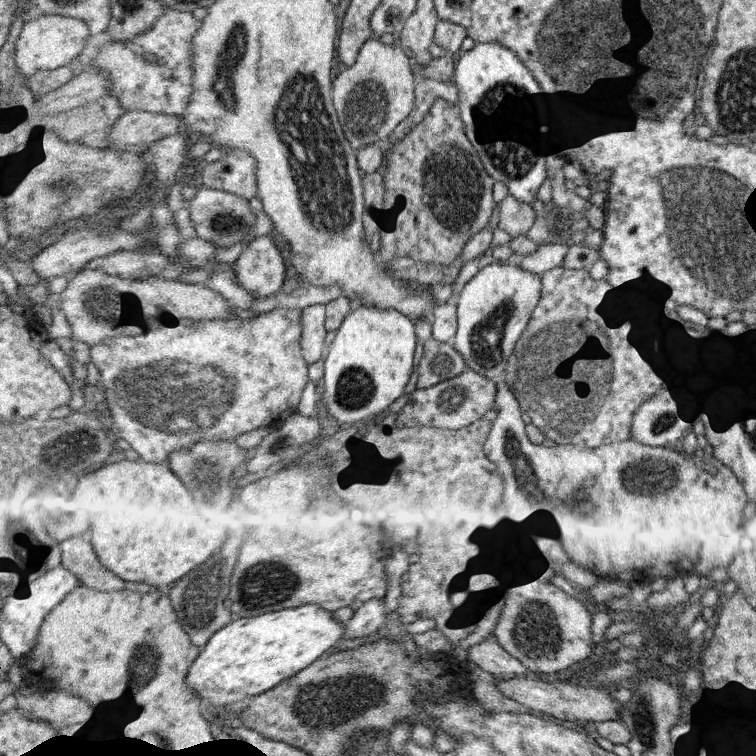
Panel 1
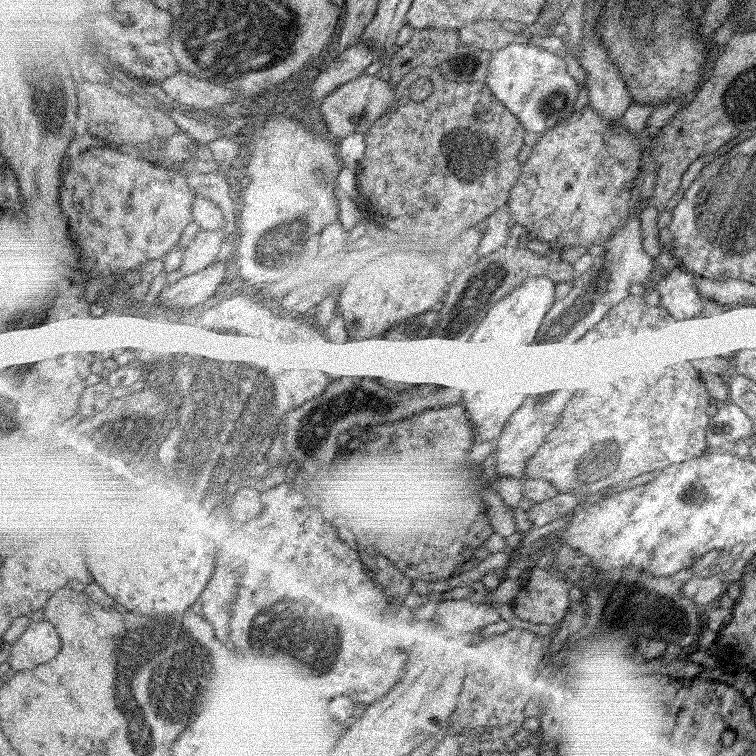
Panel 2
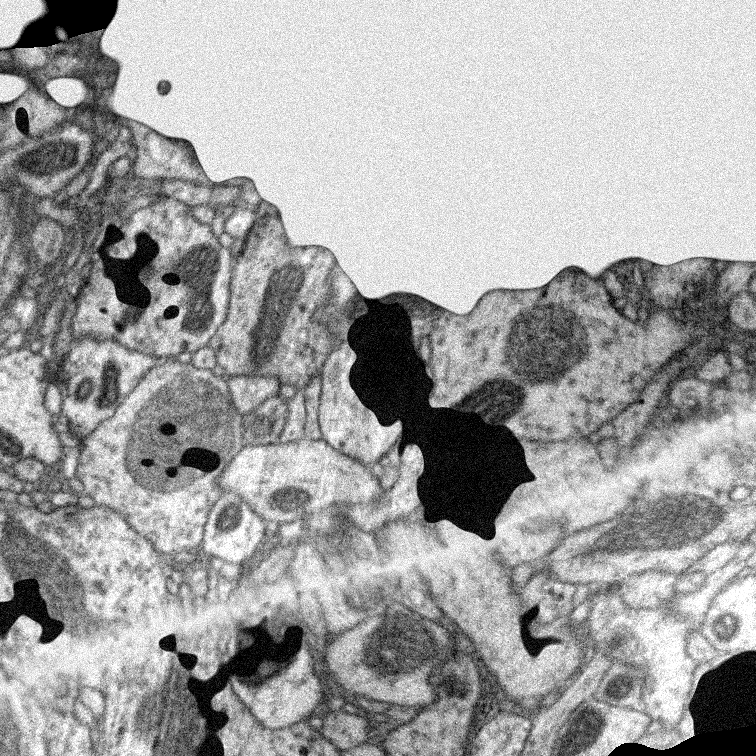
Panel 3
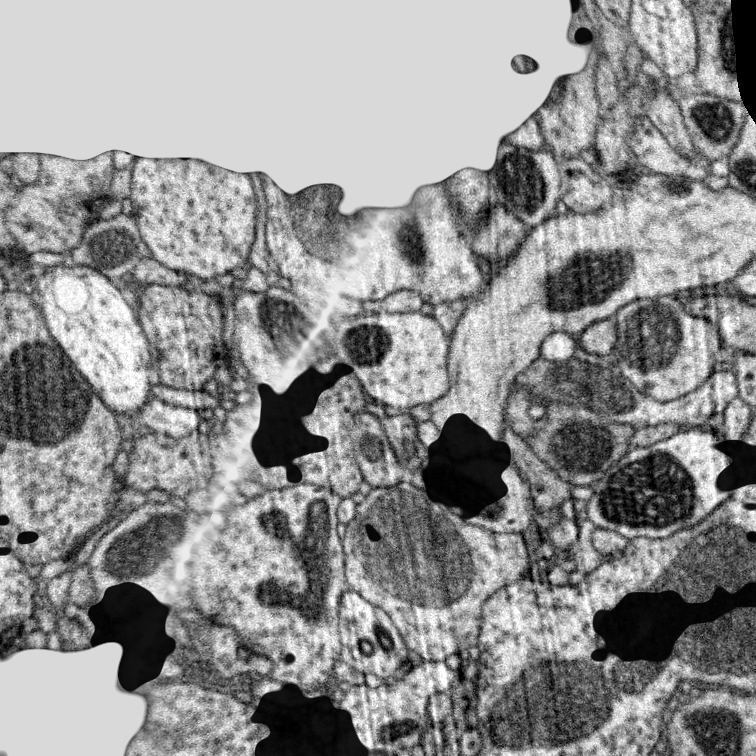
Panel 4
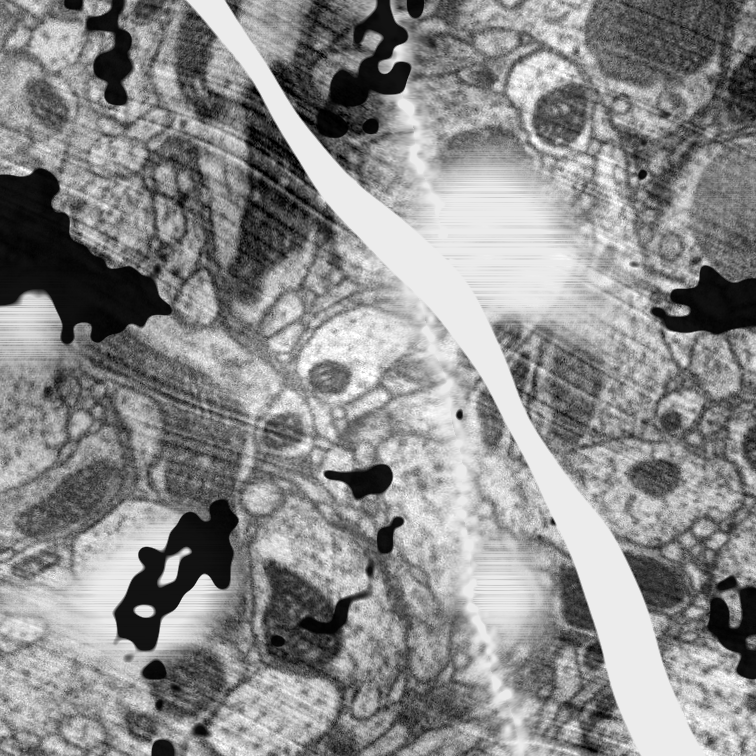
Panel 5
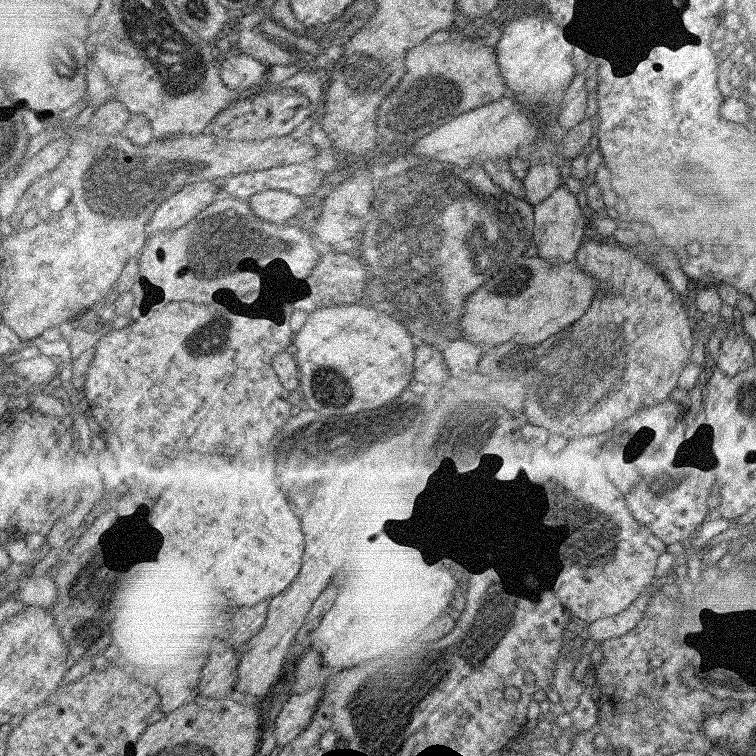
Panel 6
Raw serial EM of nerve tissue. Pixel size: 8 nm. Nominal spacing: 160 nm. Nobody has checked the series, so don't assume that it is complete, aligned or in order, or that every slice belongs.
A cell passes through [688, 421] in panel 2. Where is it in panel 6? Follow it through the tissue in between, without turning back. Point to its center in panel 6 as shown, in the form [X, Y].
[630, 339]

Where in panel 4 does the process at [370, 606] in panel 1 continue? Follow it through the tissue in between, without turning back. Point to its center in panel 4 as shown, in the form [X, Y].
[179, 423]

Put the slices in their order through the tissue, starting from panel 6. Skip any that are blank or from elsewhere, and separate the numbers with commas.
6, 3, 4, 1, 5, 2

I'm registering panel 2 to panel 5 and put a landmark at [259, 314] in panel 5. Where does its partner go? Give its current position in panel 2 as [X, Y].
[293, 263]

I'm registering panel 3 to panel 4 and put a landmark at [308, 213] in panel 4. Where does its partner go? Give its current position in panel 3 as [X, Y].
[541, 314]

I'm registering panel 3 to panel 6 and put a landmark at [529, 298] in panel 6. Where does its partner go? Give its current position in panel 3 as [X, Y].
[247, 488]

